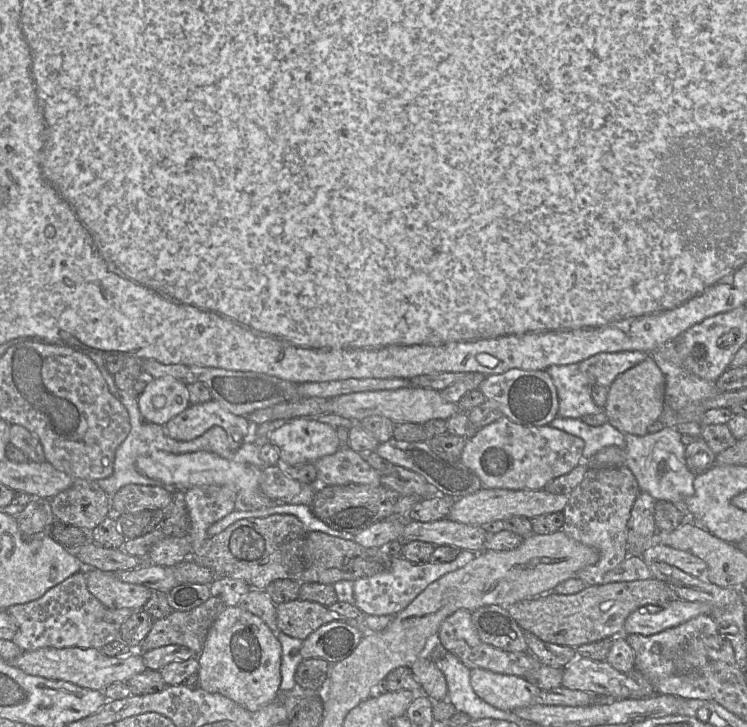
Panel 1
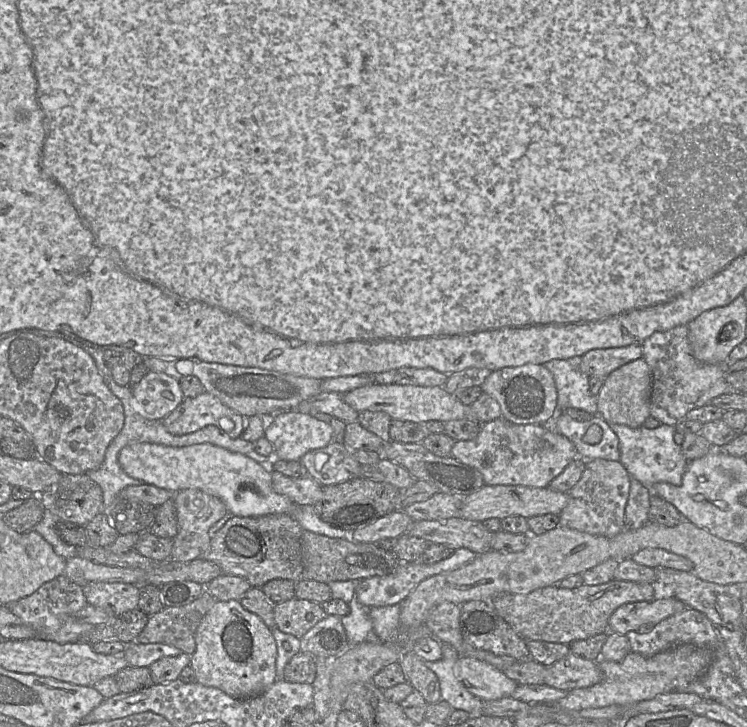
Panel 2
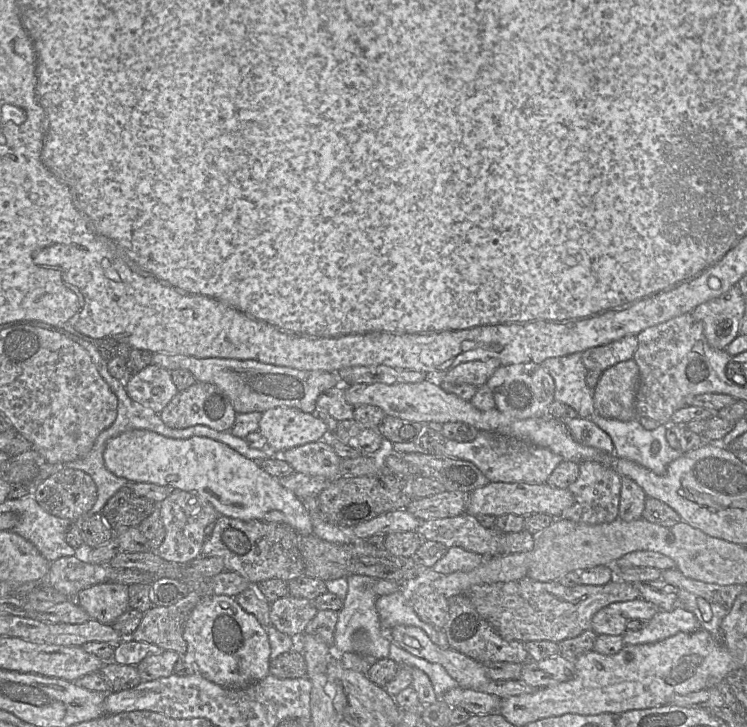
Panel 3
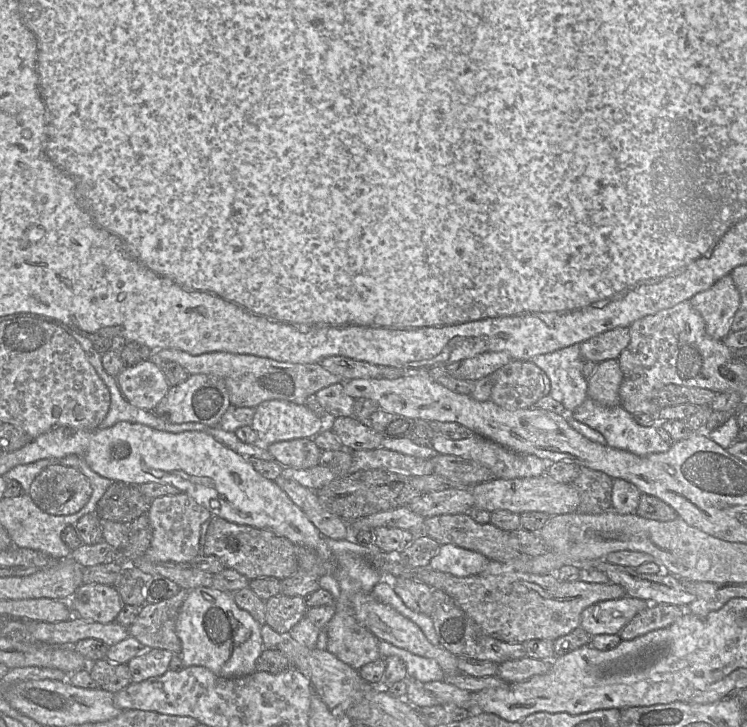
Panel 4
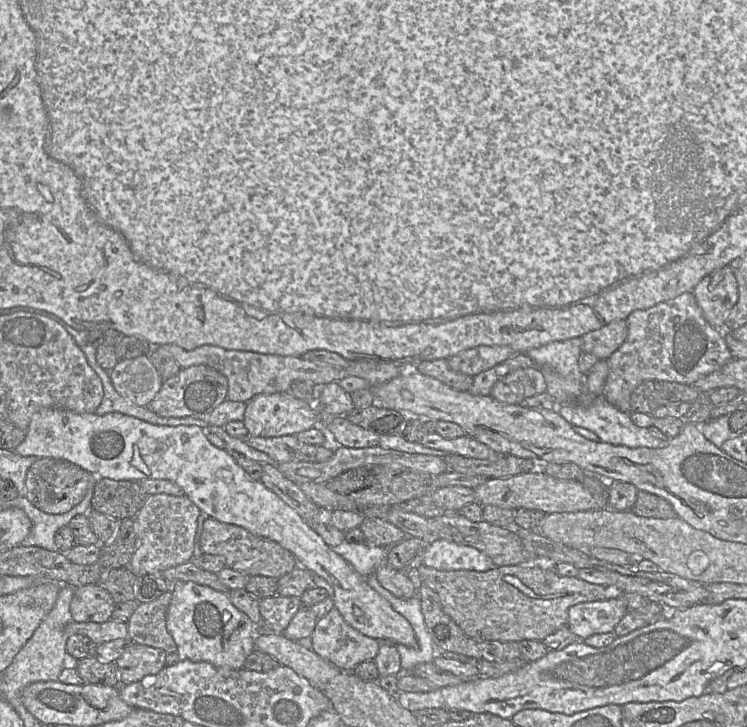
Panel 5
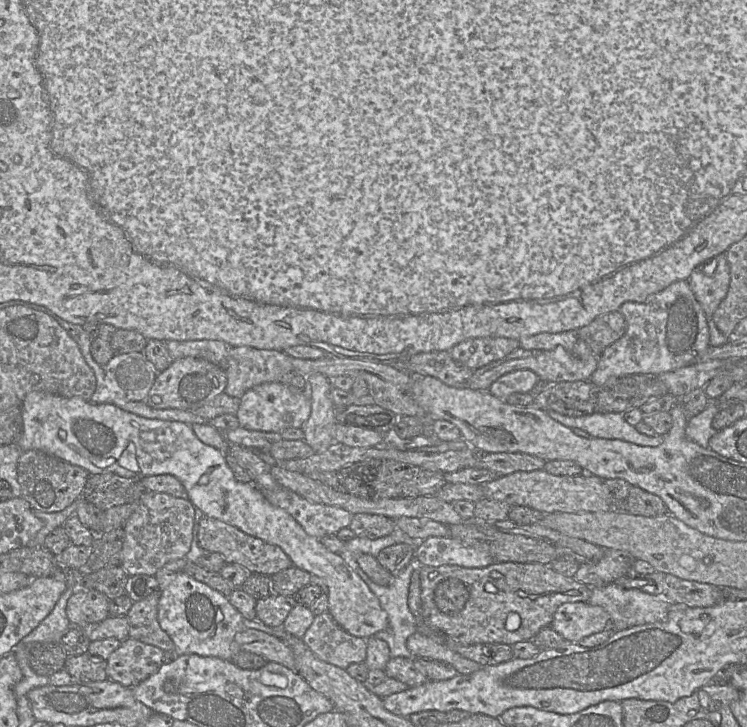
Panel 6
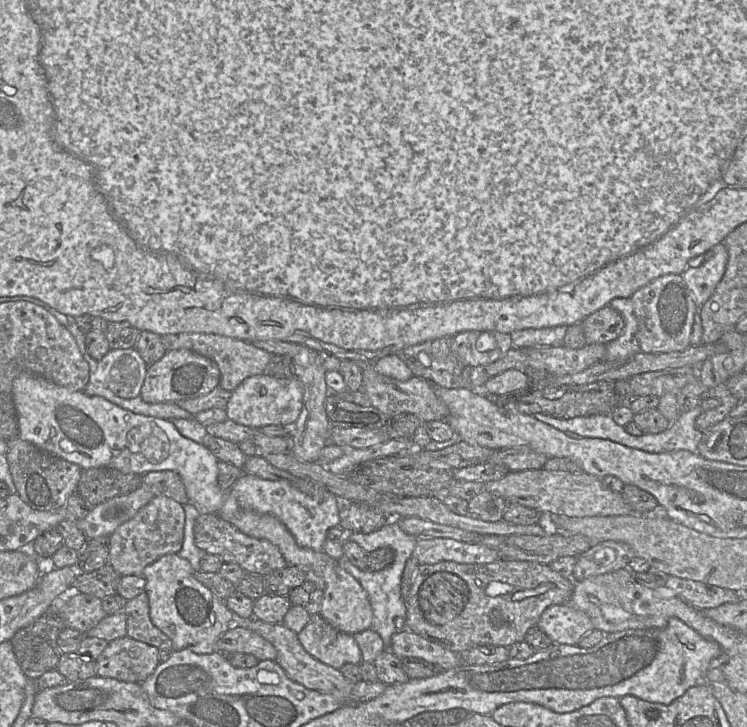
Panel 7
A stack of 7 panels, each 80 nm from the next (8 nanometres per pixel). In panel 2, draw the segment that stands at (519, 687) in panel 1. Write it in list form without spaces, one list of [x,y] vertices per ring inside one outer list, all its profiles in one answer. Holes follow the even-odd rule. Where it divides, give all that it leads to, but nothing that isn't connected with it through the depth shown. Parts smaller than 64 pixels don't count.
[[[470,657],[458,658],[454,674],[472,695],[482,701],[510,697],[519,686],[494,666]]]

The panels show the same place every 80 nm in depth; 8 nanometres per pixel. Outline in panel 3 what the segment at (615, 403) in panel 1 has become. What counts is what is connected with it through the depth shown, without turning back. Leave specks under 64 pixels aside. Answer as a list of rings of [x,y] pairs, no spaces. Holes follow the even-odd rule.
[[[633,359],[607,368],[592,390],[595,411],[619,421],[637,419],[635,400],[639,382],[639,367]]]

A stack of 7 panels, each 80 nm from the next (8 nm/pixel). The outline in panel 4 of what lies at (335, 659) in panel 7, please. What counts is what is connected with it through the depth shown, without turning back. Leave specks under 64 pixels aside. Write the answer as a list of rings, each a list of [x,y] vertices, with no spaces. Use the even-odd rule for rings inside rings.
[[[336,611],[325,627],[326,651],[355,670],[380,659],[380,640],[350,612]]]

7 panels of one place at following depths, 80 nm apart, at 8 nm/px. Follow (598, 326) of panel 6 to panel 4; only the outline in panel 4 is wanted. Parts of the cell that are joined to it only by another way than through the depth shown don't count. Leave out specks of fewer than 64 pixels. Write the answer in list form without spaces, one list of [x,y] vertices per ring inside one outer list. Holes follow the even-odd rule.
[[[619,327],[603,332],[580,344],[584,361],[596,363],[617,359],[630,341],[629,327]]]

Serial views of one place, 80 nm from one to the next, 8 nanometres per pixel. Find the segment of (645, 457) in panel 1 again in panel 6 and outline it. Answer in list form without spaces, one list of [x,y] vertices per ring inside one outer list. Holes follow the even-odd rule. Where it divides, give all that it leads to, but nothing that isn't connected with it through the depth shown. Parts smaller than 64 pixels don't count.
[[[547,407],[547,413],[561,424],[587,432],[590,436],[604,439],[619,439],[639,446],[657,447],[664,436],[647,436],[629,424],[623,413],[593,413],[581,416],[565,416]]]

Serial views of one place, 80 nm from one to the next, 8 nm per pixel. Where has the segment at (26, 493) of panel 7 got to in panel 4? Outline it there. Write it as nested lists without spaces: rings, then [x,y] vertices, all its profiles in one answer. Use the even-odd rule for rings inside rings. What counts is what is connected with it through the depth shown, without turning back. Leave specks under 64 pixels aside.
[[[52,464],[31,483],[28,495],[44,512],[54,516],[77,513],[89,501],[89,479],[73,467]]]

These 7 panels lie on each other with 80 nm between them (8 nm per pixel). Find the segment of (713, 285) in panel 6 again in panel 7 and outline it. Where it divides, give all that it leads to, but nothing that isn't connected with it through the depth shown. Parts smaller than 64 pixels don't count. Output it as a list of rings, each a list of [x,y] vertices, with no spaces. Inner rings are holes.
[[[724,243],[715,245],[703,256],[705,260],[701,265],[689,266],[681,274],[698,307],[714,293],[723,278],[728,261],[728,252]]]

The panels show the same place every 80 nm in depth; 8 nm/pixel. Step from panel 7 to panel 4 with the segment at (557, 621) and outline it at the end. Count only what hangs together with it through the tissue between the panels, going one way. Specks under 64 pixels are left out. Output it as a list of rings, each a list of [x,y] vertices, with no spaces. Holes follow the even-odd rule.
[[[624,596],[607,600],[587,607],[581,615],[580,627],[590,636],[599,634],[618,634],[650,603],[637,598]]]

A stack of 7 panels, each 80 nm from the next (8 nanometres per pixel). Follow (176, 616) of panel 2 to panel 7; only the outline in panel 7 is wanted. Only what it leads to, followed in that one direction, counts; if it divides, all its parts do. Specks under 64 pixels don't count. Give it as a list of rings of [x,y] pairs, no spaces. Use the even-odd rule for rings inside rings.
[[[145,592],[127,600],[123,612],[126,614],[126,636],[159,650],[172,649],[170,638],[150,620],[148,596]]]

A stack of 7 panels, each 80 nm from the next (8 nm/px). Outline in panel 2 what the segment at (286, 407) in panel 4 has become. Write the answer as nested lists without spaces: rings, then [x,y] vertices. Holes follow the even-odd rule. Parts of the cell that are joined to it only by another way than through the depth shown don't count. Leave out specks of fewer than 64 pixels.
[[[294,410],[280,411],[268,417],[264,435],[273,445],[273,458],[286,461],[300,461],[307,452],[333,441],[329,423]]]

